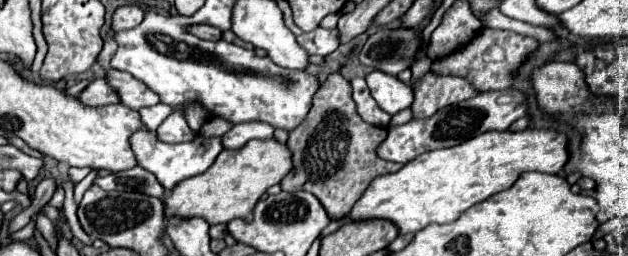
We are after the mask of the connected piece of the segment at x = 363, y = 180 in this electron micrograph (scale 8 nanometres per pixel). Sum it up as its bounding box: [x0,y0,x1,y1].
[281,73,401,219]

